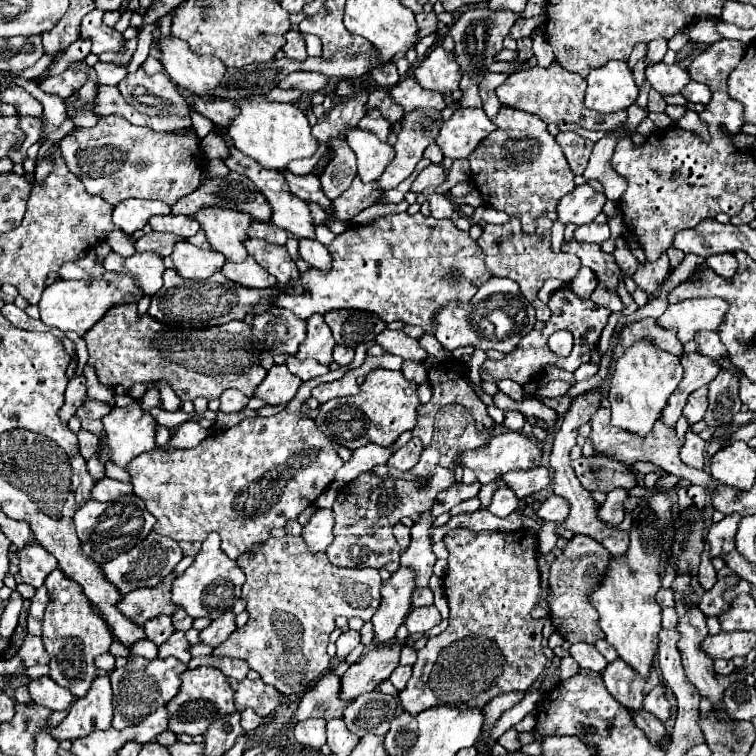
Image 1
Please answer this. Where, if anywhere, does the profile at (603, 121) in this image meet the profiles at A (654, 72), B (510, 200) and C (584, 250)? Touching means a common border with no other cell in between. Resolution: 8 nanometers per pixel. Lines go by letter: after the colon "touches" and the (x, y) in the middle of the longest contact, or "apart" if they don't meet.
A: apart
B: touches (526, 112)
C: apart

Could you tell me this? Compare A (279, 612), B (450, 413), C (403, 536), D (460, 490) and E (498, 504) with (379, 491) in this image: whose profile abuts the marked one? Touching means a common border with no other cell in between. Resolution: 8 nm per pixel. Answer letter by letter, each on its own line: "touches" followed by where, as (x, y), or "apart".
A: touches (348, 567)
B: touches (412, 478)
C: touches (395, 536)
D: touches (438, 493)
E: apart

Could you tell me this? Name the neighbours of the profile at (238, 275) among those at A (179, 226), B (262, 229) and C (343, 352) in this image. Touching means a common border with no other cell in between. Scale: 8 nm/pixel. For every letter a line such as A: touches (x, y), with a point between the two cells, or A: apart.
A: apart
B: apart
C: apart

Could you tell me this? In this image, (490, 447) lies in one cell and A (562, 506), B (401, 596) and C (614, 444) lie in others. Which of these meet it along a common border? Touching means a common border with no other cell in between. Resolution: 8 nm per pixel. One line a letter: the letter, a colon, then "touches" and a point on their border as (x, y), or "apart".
A: apart
B: apart
C: apart

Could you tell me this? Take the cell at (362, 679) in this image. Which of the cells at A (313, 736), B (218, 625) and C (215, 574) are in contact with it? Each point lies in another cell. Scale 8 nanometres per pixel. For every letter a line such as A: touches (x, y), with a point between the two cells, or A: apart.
A: apart
B: apart
C: apart

